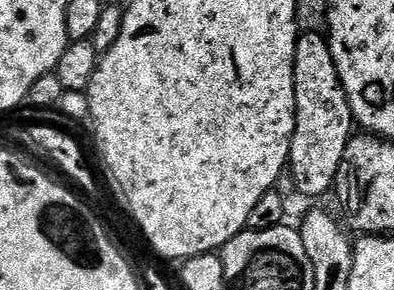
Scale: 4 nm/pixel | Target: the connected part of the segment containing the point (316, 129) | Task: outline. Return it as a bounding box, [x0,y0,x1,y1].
[287,31,355,196]

